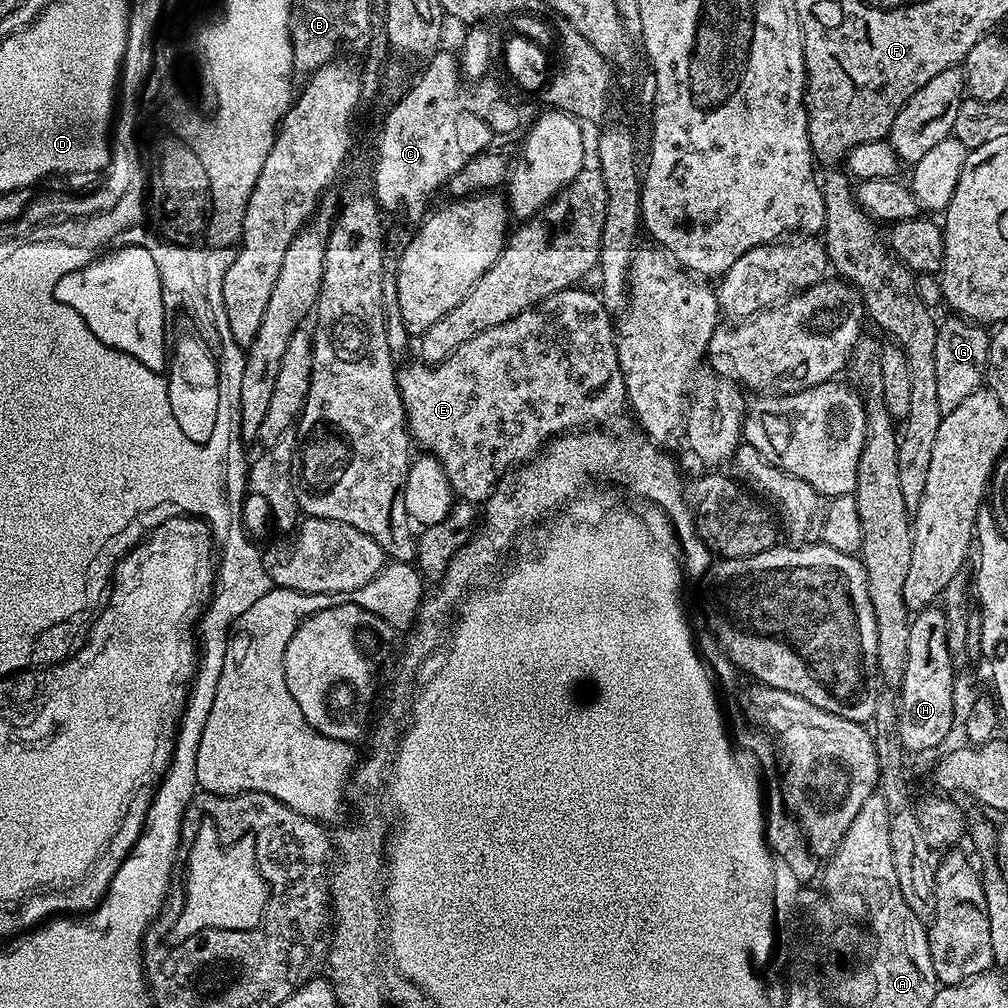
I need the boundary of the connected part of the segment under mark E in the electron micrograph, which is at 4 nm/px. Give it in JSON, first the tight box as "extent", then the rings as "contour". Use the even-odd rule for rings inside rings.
{"extent":[396,286,628,505],"contour":[[[584,286],[567,288],[550,298],[546,298],[534,308],[528,308],[522,314],[502,322],[498,326],[490,326],[488,330],[482,330],[480,334],[474,334],[470,342],[462,342],[451,356],[439,364],[426,364],[415,362],[401,367],[396,374],[396,384],[400,387],[400,397],[404,403],[404,419],[408,422],[408,430],[413,441],[421,444],[423,451],[429,456],[436,457],[448,476],[448,481],[453,493],[470,503],[479,505],[488,499],[496,483],[505,472],[523,465],[533,459],[551,441],[569,430],[584,430],[589,426],[608,426],[615,416],[626,412],[628,404],[628,391],[622,378],[622,370],[616,353],[616,334],[614,331],[614,320],[610,315],[604,301],[600,299],[595,291],[587,292]]]}

